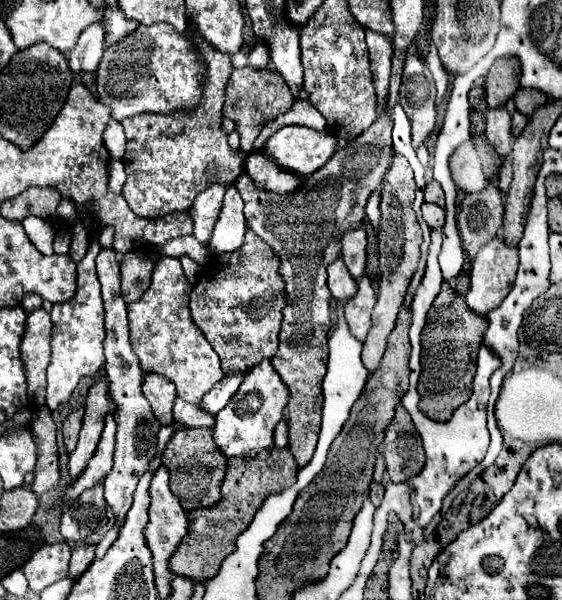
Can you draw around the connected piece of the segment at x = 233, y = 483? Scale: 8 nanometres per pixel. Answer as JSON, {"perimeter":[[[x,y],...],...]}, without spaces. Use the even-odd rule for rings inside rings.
{"perimeter":[[[289,448],[265,450],[253,460],[229,458],[225,478],[221,482],[221,500],[211,508],[197,508],[187,514],[189,528],[171,556],[169,562],[171,574],[185,576],[193,582],[207,582],[209,578],[213,578],[219,572],[223,558],[235,550],[235,538],[253,520],[261,502],[267,496],[283,492],[285,488],[293,486],[297,480],[297,470],[299,470],[297,462],[289,452]],[[209,526],[213,534],[209,534]]]}

